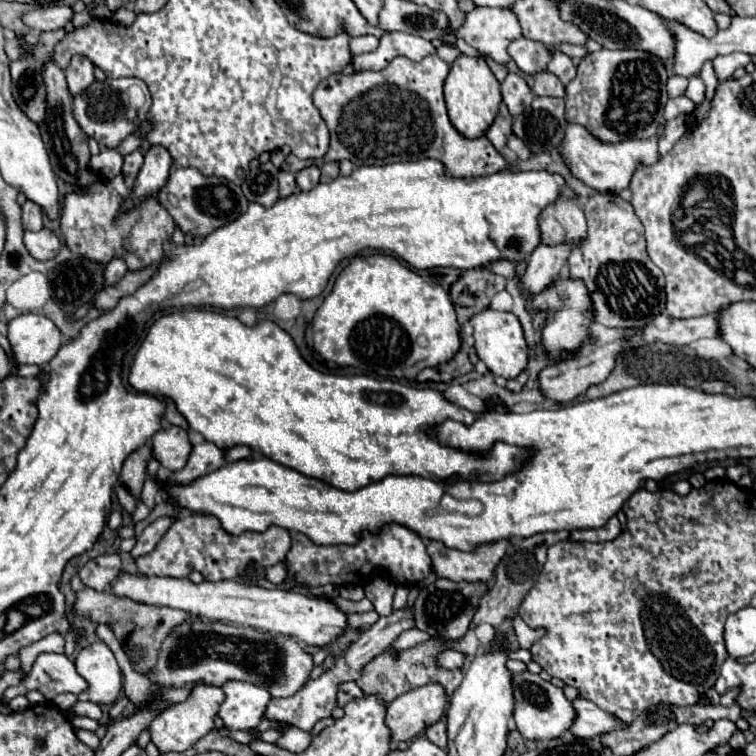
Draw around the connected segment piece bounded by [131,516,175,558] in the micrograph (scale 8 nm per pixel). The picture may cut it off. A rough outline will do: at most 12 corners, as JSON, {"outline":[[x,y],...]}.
{"outline":[[157,518],[131,550],[133,558],[149,554],[175,518]]}

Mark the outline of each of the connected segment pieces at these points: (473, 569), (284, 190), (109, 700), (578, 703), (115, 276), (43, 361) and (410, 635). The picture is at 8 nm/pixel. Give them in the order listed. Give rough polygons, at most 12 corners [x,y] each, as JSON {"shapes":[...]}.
{"shapes":[[[431,540],[429,556],[439,578],[487,582],[507,540],[471,552]],[[279,172],[279,196],[295,194],[297,182],[291,172]],[[103,642],[77,652],[81,700],[113,704],[123,676]],[[591,700],[573,702],[577,718],[571,732],[595,738],[627,724]],[[123,258],[105,266],[105,284],[113,286],[127,272]],[[53,320],[9,322],[17,364],[49,364],[63,344]],[[417,628],[405,630],[391,644],[391,652],[401,652],[427,642],[429,636]]]}

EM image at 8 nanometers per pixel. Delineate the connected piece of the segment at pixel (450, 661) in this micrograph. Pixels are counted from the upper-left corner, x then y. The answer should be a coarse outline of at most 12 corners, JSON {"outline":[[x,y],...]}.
{"outline":[[445,650],[439,664],[447,670],[463,668],[465,656]]}

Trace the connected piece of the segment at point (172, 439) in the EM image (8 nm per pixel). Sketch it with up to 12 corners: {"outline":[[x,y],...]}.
{"outline":[[169,426],[151,438],[161,466],[181,470],[191,452],[183,428]]}

